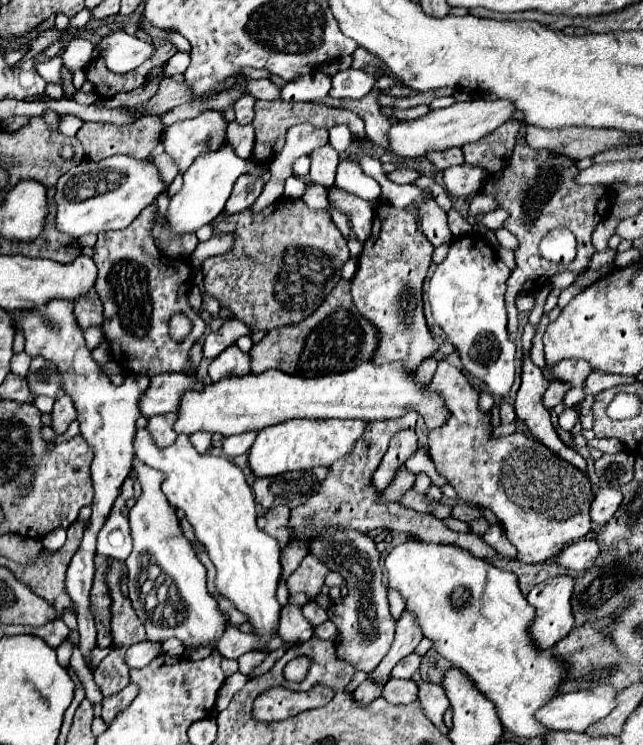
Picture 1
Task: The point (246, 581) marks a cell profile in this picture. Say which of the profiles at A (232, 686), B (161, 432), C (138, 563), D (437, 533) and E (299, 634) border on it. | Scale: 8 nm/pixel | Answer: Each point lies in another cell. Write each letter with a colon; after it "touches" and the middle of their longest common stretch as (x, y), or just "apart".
A: apart
B: touches (155, 441)
C: touches (162, 480)
D: touches (280, 563)
E: touches (279, 619)

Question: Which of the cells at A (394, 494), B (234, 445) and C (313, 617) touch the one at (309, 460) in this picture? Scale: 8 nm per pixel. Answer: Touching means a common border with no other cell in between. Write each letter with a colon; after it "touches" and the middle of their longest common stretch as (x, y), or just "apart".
A: apart
B: touches (253, 441)
C: apart

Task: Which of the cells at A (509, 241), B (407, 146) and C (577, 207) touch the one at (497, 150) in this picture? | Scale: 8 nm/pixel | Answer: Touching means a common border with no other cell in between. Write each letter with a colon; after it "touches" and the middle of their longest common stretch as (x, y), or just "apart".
A: apart
B: touches (487, 133)
C: touches (510, 156)

